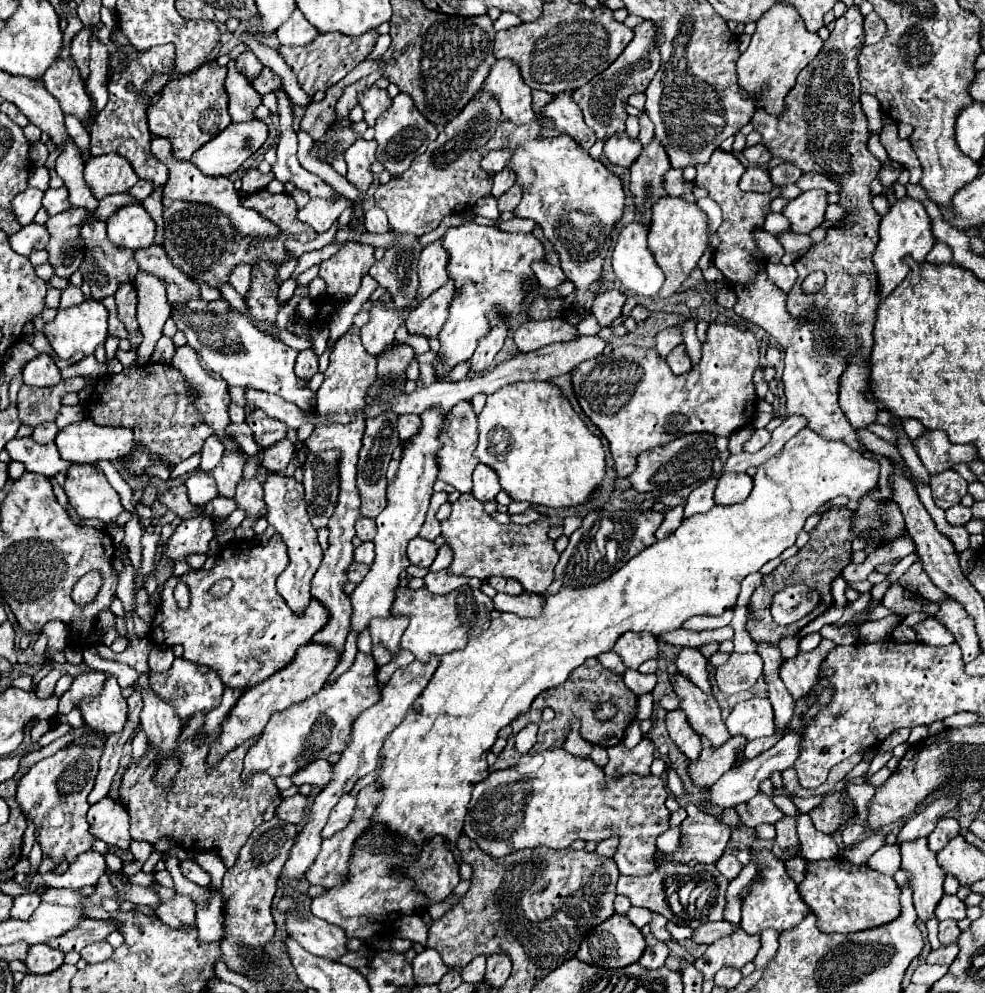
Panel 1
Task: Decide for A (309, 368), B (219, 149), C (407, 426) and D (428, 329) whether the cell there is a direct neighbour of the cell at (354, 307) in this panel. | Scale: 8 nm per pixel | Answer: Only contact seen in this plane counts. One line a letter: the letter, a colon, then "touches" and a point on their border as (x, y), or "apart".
A: touches (318, 364)
B: apart
C: apart
D: apart

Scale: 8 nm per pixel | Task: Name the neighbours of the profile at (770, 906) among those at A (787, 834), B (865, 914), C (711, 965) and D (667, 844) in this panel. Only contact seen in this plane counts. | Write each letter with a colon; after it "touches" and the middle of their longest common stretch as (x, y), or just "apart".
A: touches (777, 857)
B: touches (802, 898)
C: touches (747, 932)
D: apart

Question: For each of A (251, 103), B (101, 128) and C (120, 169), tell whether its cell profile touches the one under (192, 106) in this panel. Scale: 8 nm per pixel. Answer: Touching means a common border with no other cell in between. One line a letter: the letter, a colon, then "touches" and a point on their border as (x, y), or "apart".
A: touches (227, 95)
B: touches (147, 120)
C: apart

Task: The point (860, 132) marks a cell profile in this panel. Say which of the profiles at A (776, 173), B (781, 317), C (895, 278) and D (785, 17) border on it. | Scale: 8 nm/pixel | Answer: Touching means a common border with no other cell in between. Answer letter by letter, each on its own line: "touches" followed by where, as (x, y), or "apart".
A: touches (795, 165)
B: touches (789, 310)
C: touches (873, 262)
D: touches (790, 89)

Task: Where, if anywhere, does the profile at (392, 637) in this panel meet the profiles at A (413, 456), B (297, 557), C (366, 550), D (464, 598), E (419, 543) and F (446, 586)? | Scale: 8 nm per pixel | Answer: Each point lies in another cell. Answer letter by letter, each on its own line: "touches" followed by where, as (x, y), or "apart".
A: touches (379, 617)
B: apart
C: apart
D: touches (406, 625)
E: apart
F: apart

